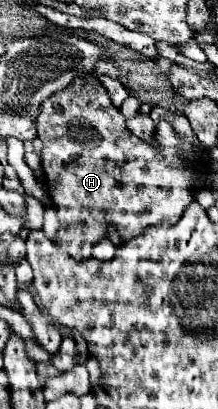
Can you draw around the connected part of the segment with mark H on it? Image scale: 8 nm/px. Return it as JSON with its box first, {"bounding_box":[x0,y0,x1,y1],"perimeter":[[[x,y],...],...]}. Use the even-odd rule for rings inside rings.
{"bounding_box":[36,76,198,260],"perimeter":[[[78,76],[70,88],[50,96],[40,106],[36,124],[38,136],[44,145],[41,162],[46,190],[58,208],[60,218],[60,230],[54,236],[54,242],[60,242],[66,252],[78,260],[88,256],[98,240],[106,238],[110,226],[114,226],[124,240],[130,240],[140,236],[148,226],[162,224],[162,220],[176,222],[186,206],[194,202],[194,174],[198,172],[198,160],[188,156],[182,158],[182,136],[172,128],[170,122],[162,120],[154,130],[154,144],[137,138],[128,130],[120,110],[112,106],[110,98],[106,96],[106,88],[98,84],[96,76]]]}

